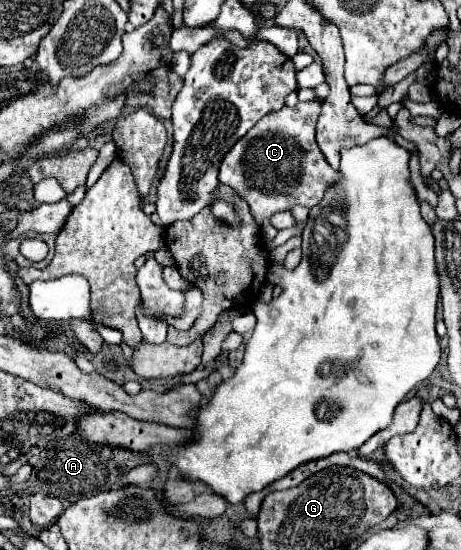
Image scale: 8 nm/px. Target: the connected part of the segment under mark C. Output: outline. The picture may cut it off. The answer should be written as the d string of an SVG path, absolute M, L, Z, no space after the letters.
M317 100L269 112L223 158L219 168L221 184L231 186L239 196L243 196L243 200L247 200L257 224L269 224L275 212L285 212L293 206L317 206L327 186L339 180L339 172L327 164L315 140L319 112L321 104Z

